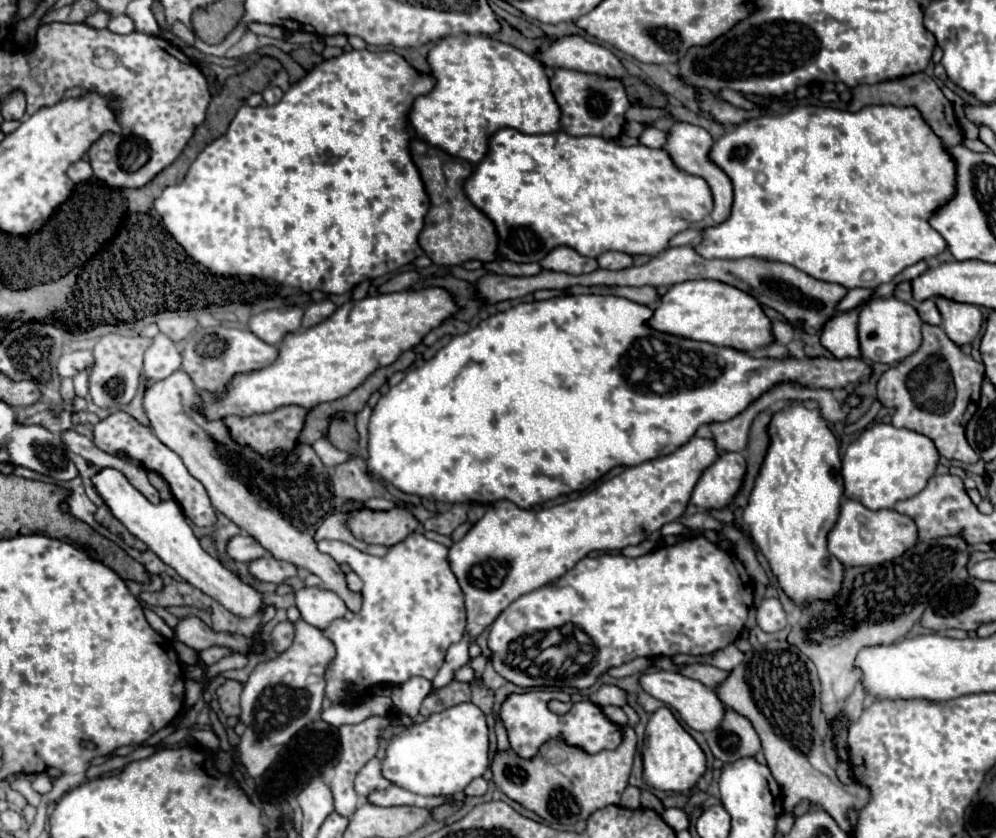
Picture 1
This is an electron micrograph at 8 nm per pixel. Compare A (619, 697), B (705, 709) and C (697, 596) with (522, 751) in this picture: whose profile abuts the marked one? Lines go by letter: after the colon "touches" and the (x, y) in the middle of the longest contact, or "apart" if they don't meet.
A: touches (594, 703)
B: apart
C: touches (536, 687)

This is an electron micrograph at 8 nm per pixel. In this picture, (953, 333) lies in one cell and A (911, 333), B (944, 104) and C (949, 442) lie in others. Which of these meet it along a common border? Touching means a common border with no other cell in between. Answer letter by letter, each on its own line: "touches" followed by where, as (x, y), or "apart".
A: apart
B: apart
C: touches (949, 337)

